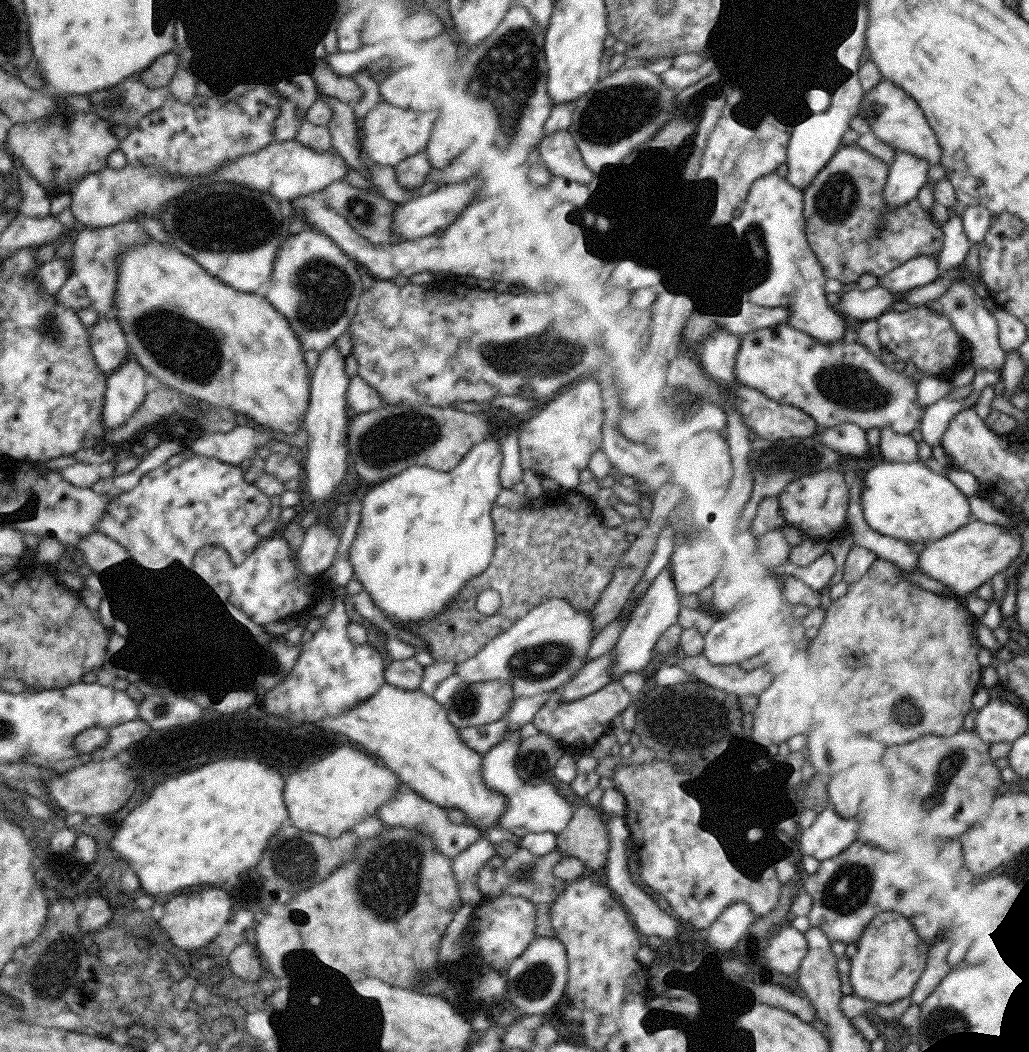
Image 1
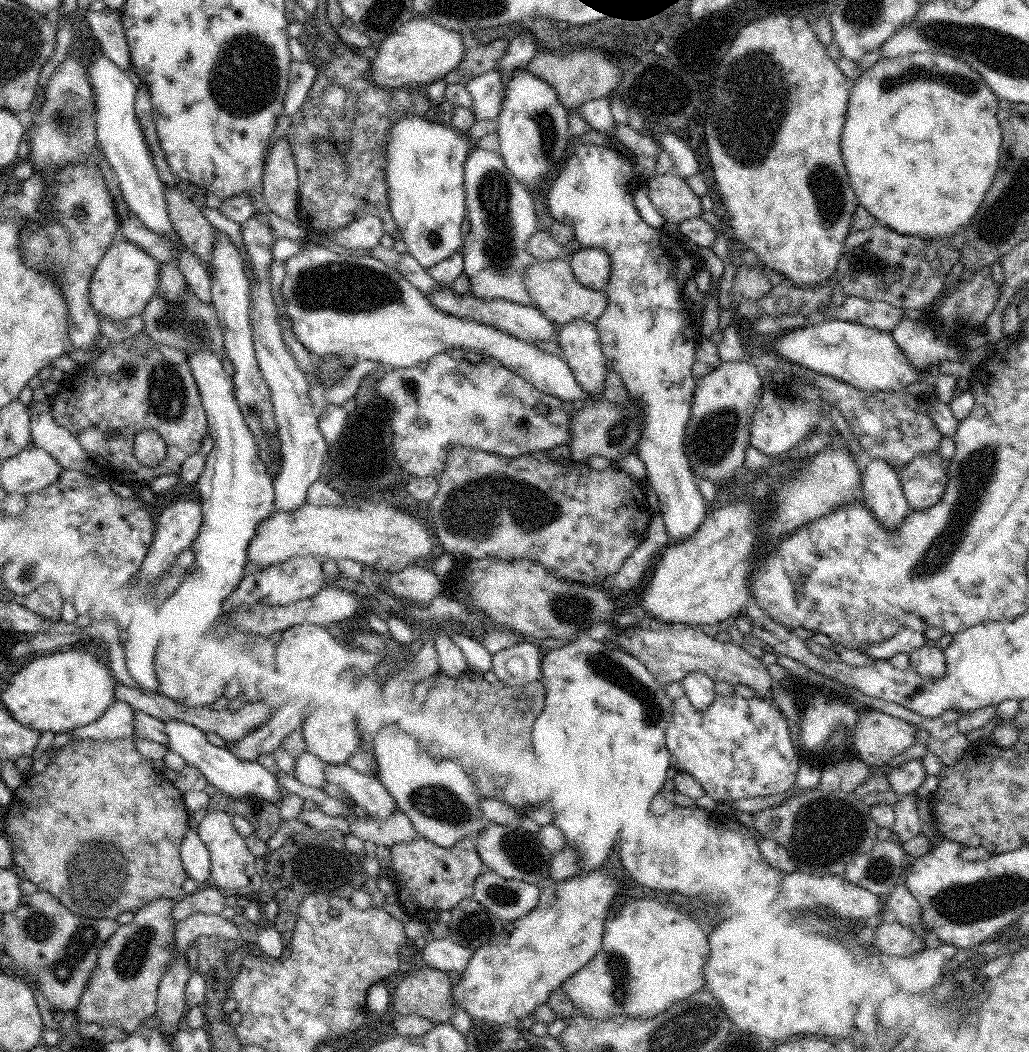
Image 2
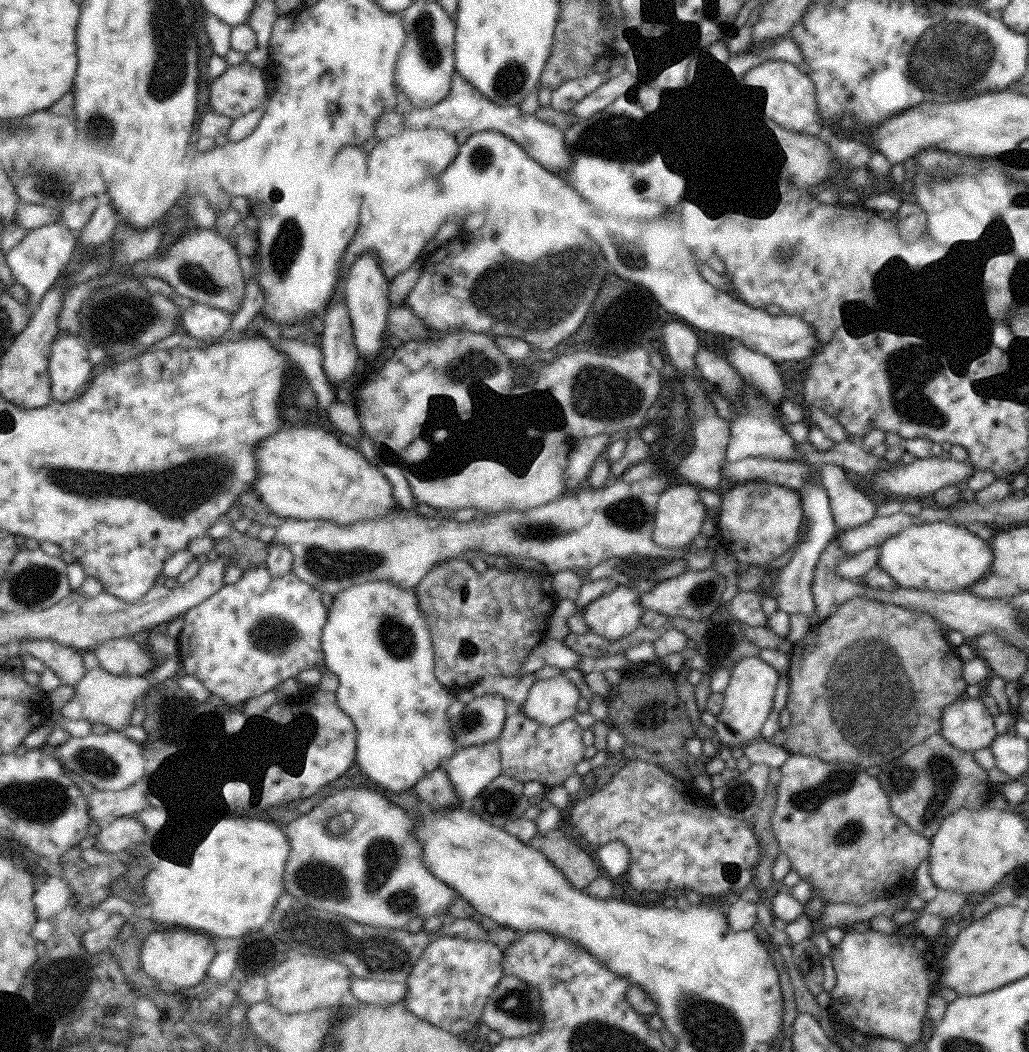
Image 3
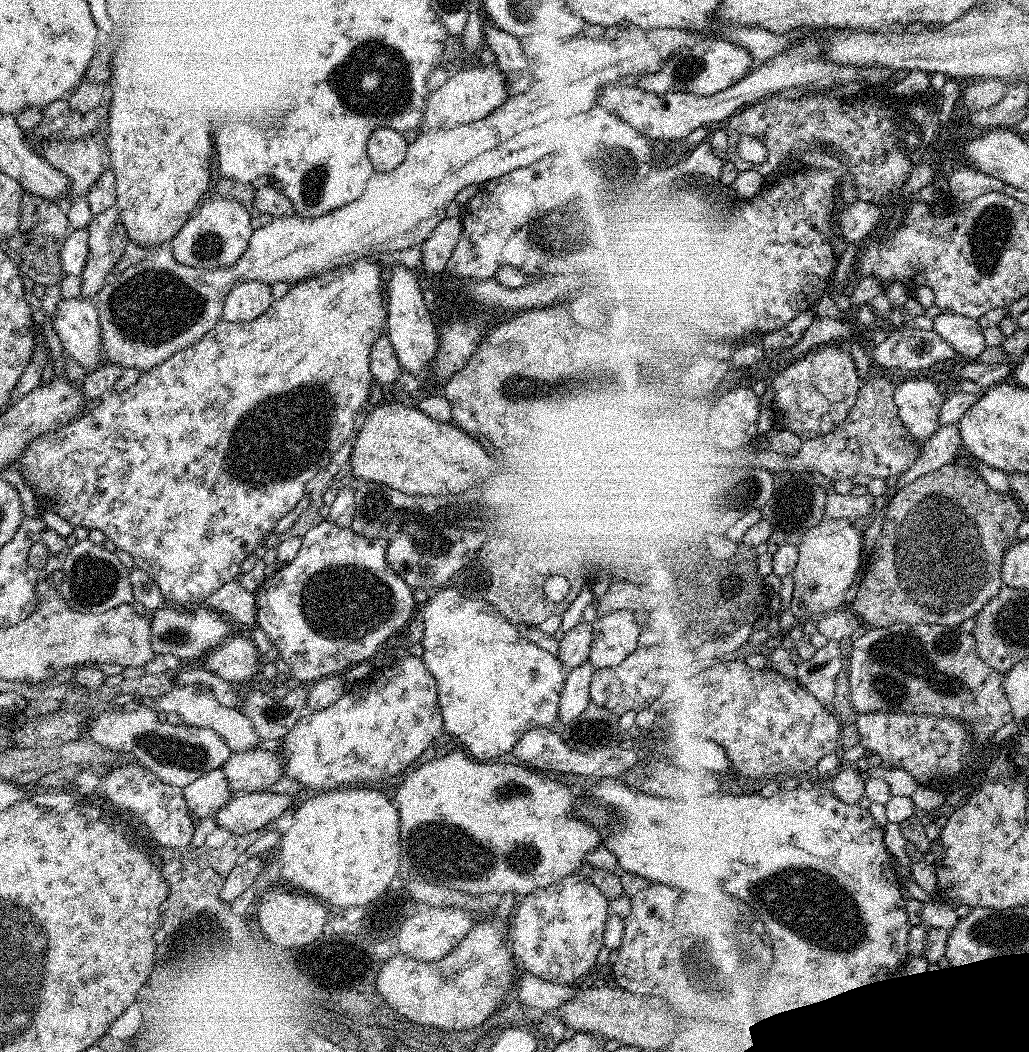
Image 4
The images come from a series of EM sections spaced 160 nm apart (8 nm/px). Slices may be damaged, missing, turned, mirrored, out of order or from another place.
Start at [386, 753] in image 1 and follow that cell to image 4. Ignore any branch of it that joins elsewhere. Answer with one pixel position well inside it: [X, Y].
[818, 873]

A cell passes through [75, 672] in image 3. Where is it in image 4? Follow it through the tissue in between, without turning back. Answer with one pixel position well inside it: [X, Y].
[55, 639]

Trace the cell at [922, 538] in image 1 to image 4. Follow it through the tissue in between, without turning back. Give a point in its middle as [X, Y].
[1010, 427]

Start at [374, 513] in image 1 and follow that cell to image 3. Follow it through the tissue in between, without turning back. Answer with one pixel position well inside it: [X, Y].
[377, 640]

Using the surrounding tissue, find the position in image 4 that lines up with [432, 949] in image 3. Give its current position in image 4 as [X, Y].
[537, 894]

